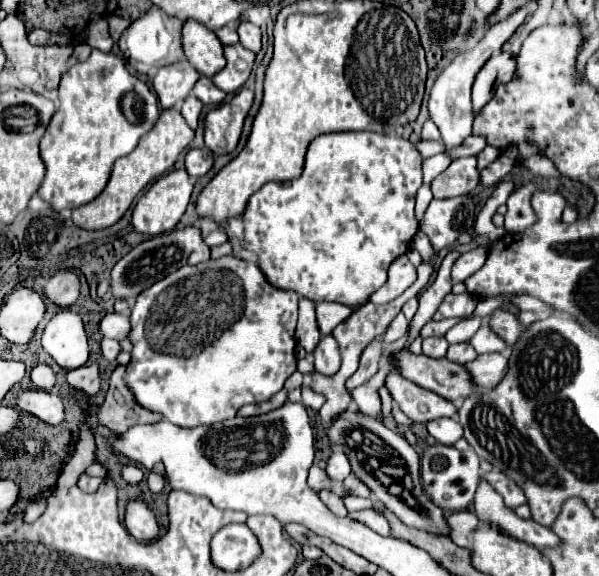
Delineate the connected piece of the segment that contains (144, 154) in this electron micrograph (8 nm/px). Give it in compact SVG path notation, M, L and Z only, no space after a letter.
M174 107L172 109L162 109L156 125L146 135L140 137L136 149L132 153L116 159L106 189L94 201L74 209L72 211L72 221L82 229L106 229L106 227L114 225L126 213L126 209L132 205L134 197L150 181L164 175L176 163L178 155L190 145L192 139L194 139L194 131L188 129L188 123L180 115L180 111L174 109Z

